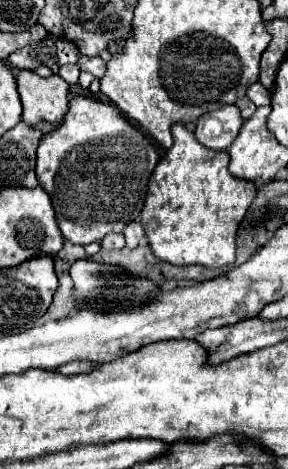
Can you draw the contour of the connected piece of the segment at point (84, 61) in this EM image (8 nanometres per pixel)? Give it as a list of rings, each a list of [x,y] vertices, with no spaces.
[[[80,55],[80,59],[78,59],[78,67],[80,67],[82,71],[92,73],[96,79],[100,79],[100,77],[104,77],[106,63],[104,63],[100,57],[84,57],[84,55]]]

